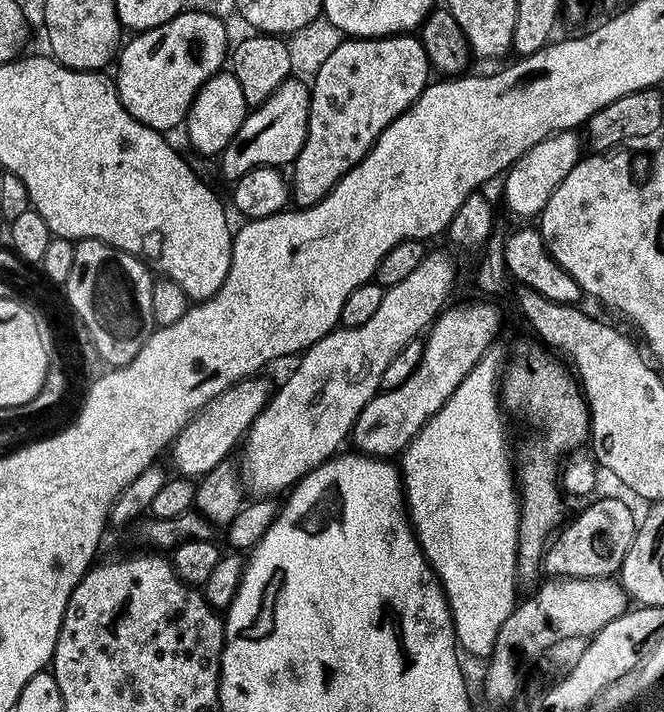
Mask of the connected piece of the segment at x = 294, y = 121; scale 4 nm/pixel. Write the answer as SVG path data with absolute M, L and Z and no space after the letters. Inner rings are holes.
M290 78L266 98L266 102L255 105L218 156L220 172L234 182L242 174L261 166L288 166L295 160L306 142L306 122L308 121L309 85L297 78Z

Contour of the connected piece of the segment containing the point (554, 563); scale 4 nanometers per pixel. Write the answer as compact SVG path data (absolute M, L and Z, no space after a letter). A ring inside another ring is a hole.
M602 498L584 509L570 524L565 523L549 543L542 561L552 576L600 577L615 575L636 536L637 517L620 498Z

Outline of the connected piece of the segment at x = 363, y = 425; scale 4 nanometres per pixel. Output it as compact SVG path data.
M440 323L438 326L430 326L424 340L424 352L420 355L420 361L416 368L407 376L398 388L381 390L376 393L374 399L366 402L366 406L358 414L350 433L350 440L363 455L379 456L381 458L392 458L392 455L403 453L410 441L424 429L424 424L458 390L462 382L460 377L460 338L446 338L440 334Z

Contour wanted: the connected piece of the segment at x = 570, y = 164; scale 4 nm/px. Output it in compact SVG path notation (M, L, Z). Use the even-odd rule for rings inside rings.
M571 131L547 136L542 142L530 146L530 150L526 150L526 154L522 154L522 158L514 161L511 168L503 173L504 204L514 215L539 217L546 202L550 202L550 194L554 194L562 178L566 178L566 174L570 174L570 170L574 170L576 163L582 159L582 140L576 135L575 131Z

